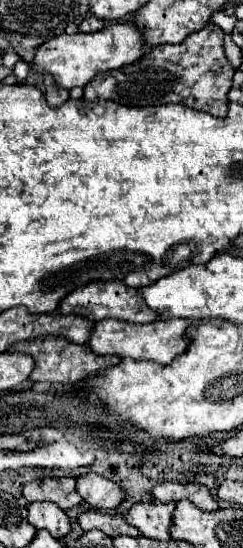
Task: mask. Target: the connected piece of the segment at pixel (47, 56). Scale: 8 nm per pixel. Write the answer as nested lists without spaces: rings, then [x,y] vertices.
[[[112,22],[100,32],[84,34],[78,32],[74,36],[62,34],[58,38],[52,38],[42,46],[36,54],[36,60],[30,64],[34,72],[50,72],[56,78],[56,84],[62,88],[84,88],[98,72],[106,72],[112,68],[128,66],[134,60],[140,60],[144,56],[144,38],[142,30],[132,22]]]

